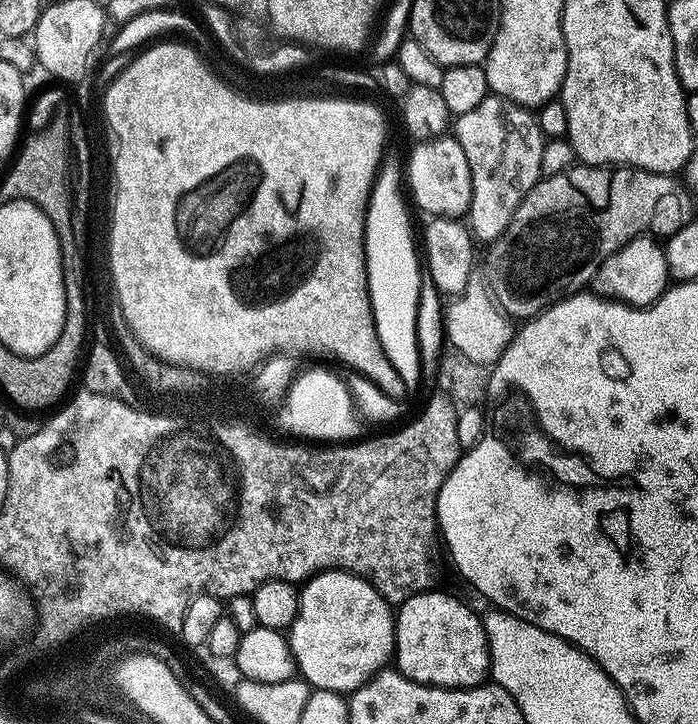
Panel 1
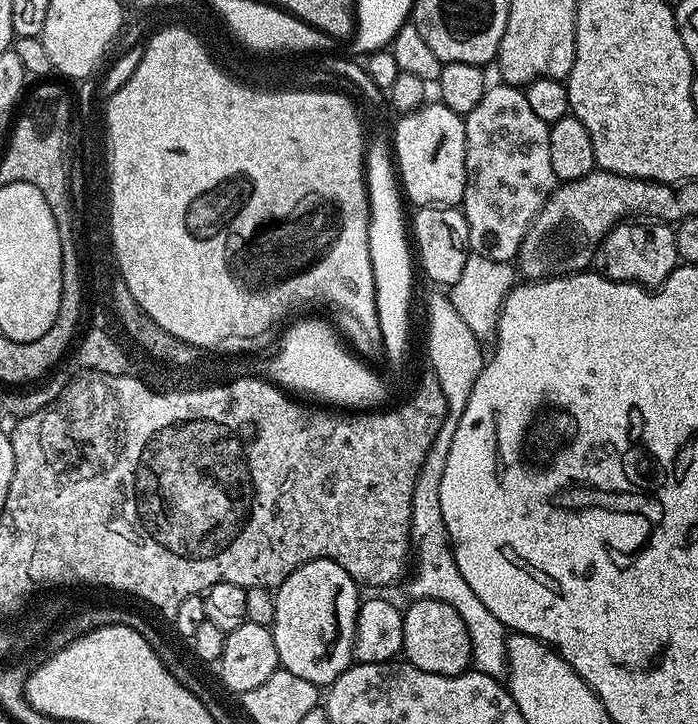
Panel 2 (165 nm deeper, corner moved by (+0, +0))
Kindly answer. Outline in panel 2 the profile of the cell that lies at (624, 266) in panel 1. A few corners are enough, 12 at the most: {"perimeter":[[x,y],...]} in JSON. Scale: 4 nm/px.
{"perimeter":[[621,222],[596,251],[611,280],[655,289],[681,263],[664,222]]}

